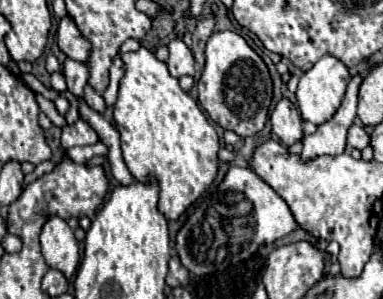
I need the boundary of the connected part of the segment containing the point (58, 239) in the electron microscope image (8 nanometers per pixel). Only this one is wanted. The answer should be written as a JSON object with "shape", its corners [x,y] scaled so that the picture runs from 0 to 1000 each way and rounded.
{"shape":[[[131,719],[120,732],[104,773],[104,819],[125,893],[172,913],[172,926],[188,926],[198,913],[209,873],[209,826],[193,773],[167,732],[146,719]]]}

